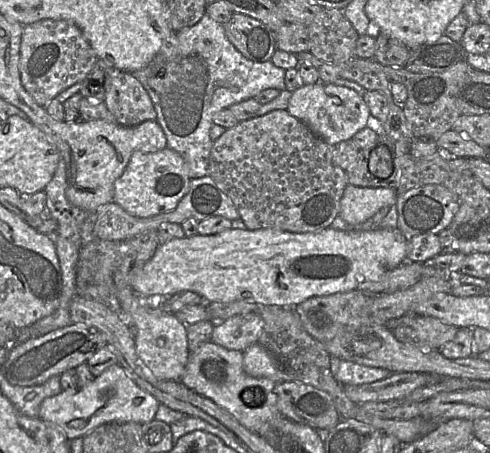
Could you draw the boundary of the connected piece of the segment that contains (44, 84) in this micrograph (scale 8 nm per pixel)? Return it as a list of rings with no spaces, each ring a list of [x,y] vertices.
[[[46,19],[23,28],[19,62],[21,83],[42,107],[46,108],[52,99],[70,86],[81,83],[97,60],[83,31],[72,21]]]

